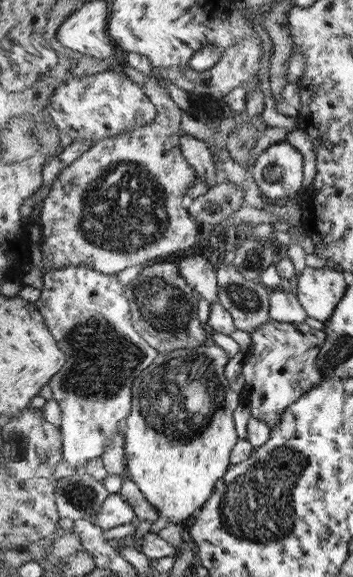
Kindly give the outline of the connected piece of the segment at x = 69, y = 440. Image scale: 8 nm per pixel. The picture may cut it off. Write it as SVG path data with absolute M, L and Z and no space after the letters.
M65 266L63 269L48 269L44 276L44 289L43 295L39 301L36 301L36 306L44 313L47 318L48 323L50 324L51 331L54 332L55 338L58 340L58 343L61 345L63 351L67 353L67 365L66 367L51 381L53 385L53 391L55 395L53 399L61 403L61 408L63 411L63 425L61 430L63 432L64 439L64 459L67 460L73 467L75 467L77 472L82 472L86 474L85 467L91 459L95 457L101 457L103 459L106 447L110 444L110 441L117 435L125 433L125 421L133 415L133 385L135 381L139 379L139 375L149 369L157 357L159 357L159 349L151 346L147 340L143 338L136 330L134 324L134 311L131 308L127 293L127 284L123 283L118 274L107 275L106 273L101 273L95 268L90 266Z

